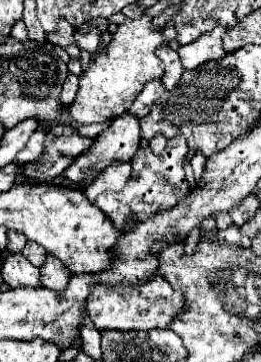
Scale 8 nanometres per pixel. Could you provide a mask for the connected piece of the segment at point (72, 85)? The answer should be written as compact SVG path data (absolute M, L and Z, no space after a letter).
M68 74L66 82L64 82L64 86L62 86L62 94L60 94L60 98L62 98L62 108L64 108L64 110L74 102L76 92L78 92L78 76Z

